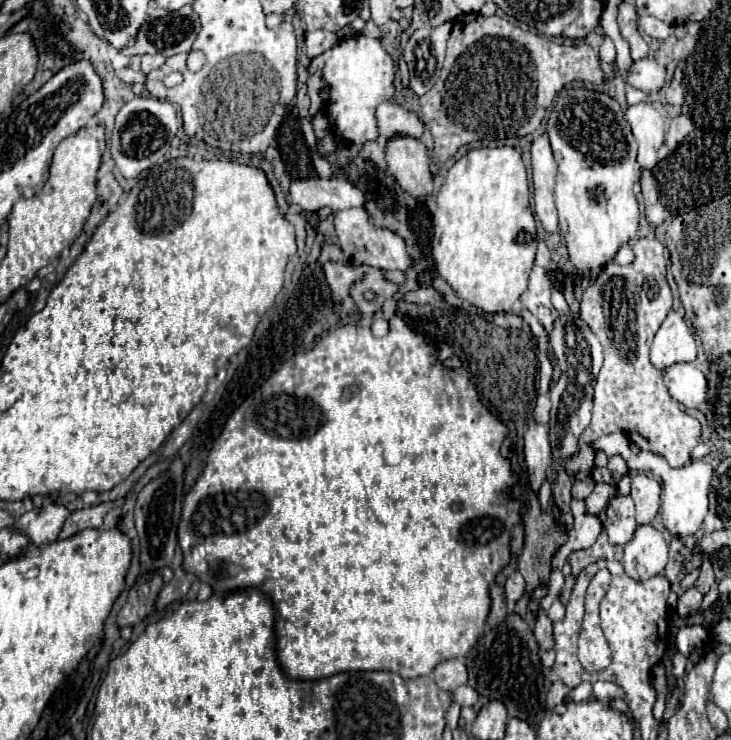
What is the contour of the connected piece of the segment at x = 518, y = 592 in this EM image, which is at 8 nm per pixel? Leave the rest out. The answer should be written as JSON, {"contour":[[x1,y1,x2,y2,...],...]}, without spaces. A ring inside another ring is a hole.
{"contour":[[514,572,508,580,506,580,506,600,508,600,508,608,512,610,514,604,518,602,518,598,524,594,524,578,520,576,520,572]]}

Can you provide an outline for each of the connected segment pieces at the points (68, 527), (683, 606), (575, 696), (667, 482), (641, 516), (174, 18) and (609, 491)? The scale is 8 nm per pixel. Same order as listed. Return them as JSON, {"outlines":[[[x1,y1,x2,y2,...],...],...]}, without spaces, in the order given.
{"outlines":[[[124,496,120,500,100,502,96,506,86,506,82,510,74,510,68,516,68,520,66,520,66,524,64,524,64,528,62,528,58,538,68,538,68,536,72,536,72,534,76,534,78,530,84,530,84,528,100,528,102,522,104,522,104,516,110,514,112,510,116,510,116,508,122,508,126,498,128,496]],[[688,588,680,598,678,598,678,608,676,608,676,612,678,612,678,616,680,618,686,618,688,614,692,614,692,612,696,612,698,608,700,608,700,602,702,602,702,592,698,590,698,588]],[[582,682,580,686,576,686,576,688,570,692,568,700,576,700,576,702,580,702,580,700,588,698,590,694,592,694,592,684,590,684,590,682]],[[664,460,660,464,654,464,652,474,662,478,662,520,668,532,676,536,694,534,708,514,708,494,712,488,714,468,704,460,692,460,688,466,672,468]],[[636,474,632,478,630,496,636,504,636,522,652,524,660,510,660,484,652,476]],[[152,6,150,12,148,12,148,20,142,24,134,44,124,48,122,54,144,56,144,54,158,54,158,52,162,52,164,56,174,56,174,54,180,54,180,52,190,52,194,40,200,34,200,28,202,28,200,18,192,10,192,6,184,6,184,8,176,10,176,12,168,12,168,10,162,10,158,6]],[[596,483,591,494,585,499,586,508,589,513,600,513,606,510,611,499,616,495,615,484]]]}

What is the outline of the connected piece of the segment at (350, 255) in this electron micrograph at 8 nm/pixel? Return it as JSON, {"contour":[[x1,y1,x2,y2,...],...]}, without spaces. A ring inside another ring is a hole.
{"contour":[[348,208,348,210,338,212,334,218,334,226,336,226,338,244,344,252,344,256,354,264,368,264,368,266,376,266,380,270,402,270,402,272,414,264,414,258,410,256,406,242,398,234,394,234,386,228,374,226,364,208]]}

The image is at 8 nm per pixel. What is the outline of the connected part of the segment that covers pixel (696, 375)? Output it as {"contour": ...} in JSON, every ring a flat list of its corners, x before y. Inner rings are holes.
{"contour":[[674,364,664,372,664,384,670,396,688,410,700,408,708,398,708,380,696,364]]}

